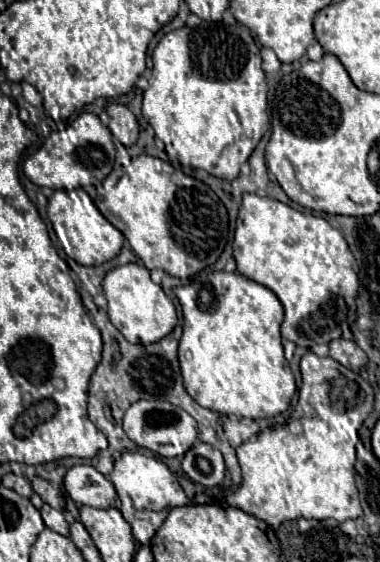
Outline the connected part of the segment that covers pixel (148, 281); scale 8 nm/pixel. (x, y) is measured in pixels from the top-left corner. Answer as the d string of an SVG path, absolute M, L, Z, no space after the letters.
M129 263L111 269L103 279L103 293L107 297L107 313L111 323L123 333L129 343L149 345L173 331L177 325L177 311L173 301L163 293L161 285L153 283L149 269L139 263Z

